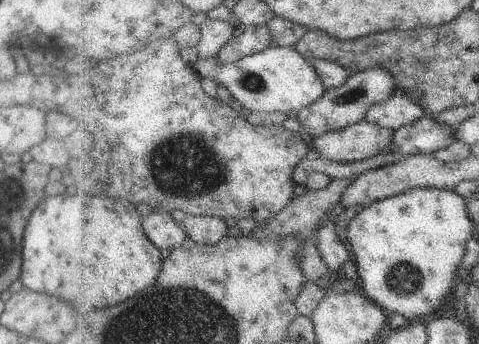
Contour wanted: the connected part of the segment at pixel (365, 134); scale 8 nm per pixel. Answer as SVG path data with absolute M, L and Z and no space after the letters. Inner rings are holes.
M363 120L339 132L331 132L314 141L322 158L338 163L366 161L393 149L397 130L383 128Z

